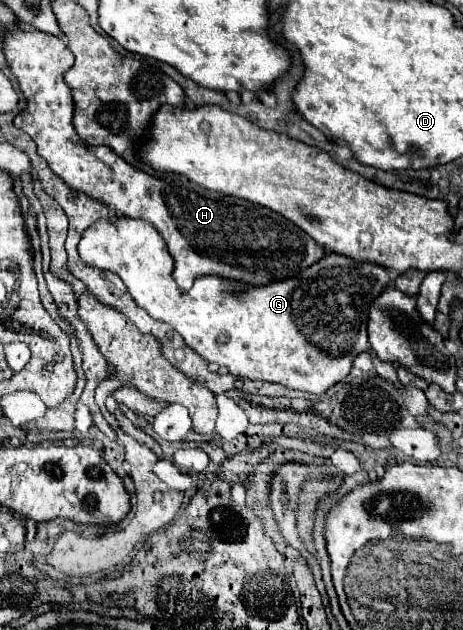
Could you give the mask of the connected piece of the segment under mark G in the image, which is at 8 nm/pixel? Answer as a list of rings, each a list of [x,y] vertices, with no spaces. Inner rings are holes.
[[[128,216],[96,220],[84,232],[78,252],[88,266],[118,274],[134,302],[154,320],[166,322],[170,328],[174,328],[184,338],[186,346],[202,356],[208,364],[224,368],[236,378],[274,382],[310,394],[324,394],[330,386],[348,376],[354,356],[368,348],[366,324],[370,304],[384,292],[386,286],[392,284],[392,272],[380,264],[356,262],[348,256],[326,252],[322,260],[308,266],[298,276],[282,282],[244,286],[244,290],[234,292],[236,282],[220,276],[198,276],[192,290],[182,294],[170,276],[170,254],[156,228],[144,220],[132,220]]]

